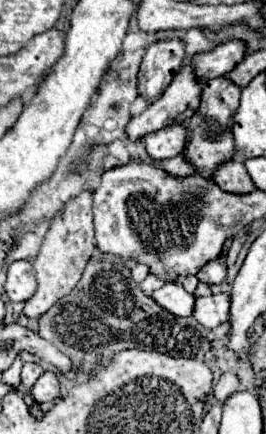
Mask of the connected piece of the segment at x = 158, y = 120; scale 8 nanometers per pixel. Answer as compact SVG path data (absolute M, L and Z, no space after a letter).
M183 66L181 72L171 80L163 96L147 106L143 114L131 118L125 126L129 140L139 140L149 132L167 128L171 124L187 122L193 112L199 108L201 100L201 82L195 78L189 66Z

